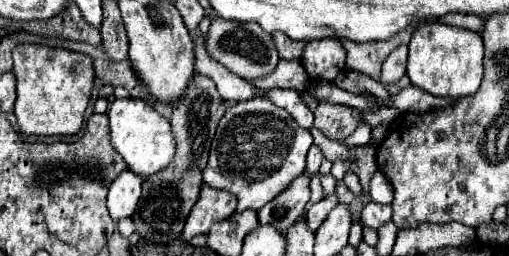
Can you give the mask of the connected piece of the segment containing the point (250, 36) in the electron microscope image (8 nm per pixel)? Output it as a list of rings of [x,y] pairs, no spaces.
[[[216,16],[210,24],[210,30],[206,34],[206,52],[212,60],[220,62],[224,68],[228,68],[232,74],[244,78],[244,80],[256,80],[272,74],[272,70],[278,64],[278,52],[272,44],[272,36],[268,32],[262,32],[258,24],[244,24],[244,22],[230,22],[230,20],[220,20]]]

